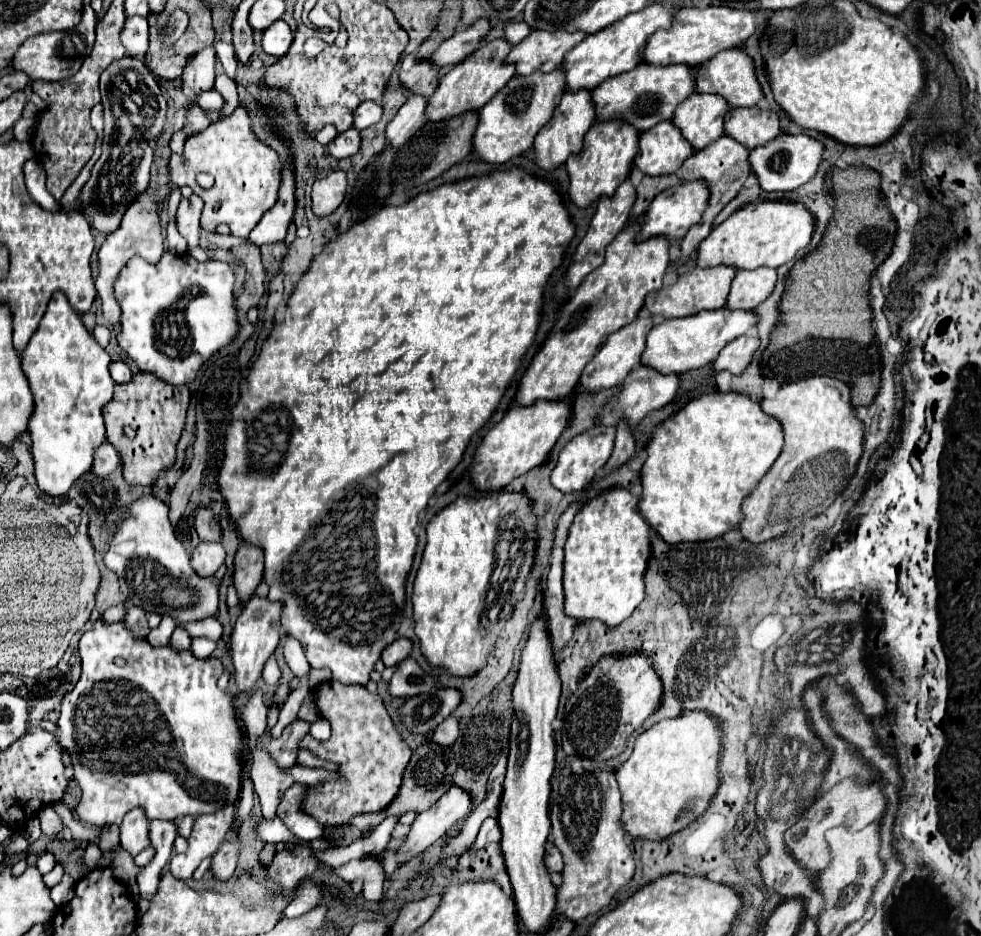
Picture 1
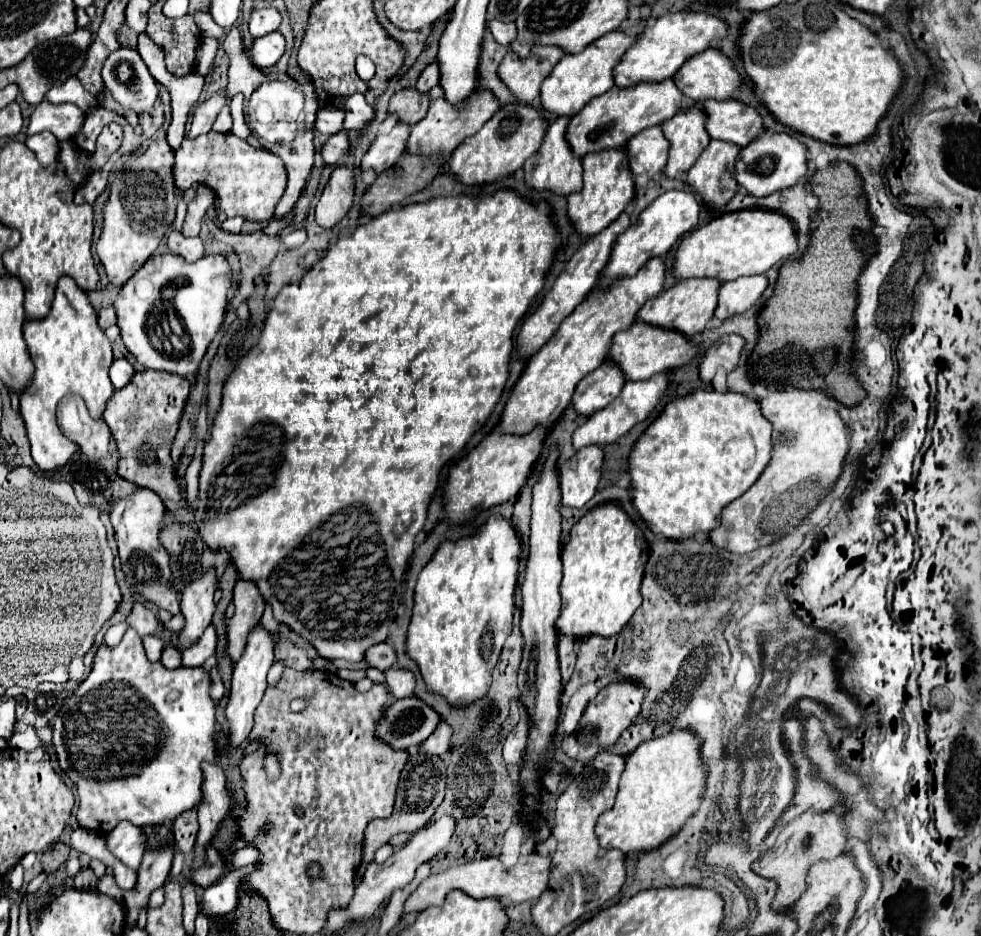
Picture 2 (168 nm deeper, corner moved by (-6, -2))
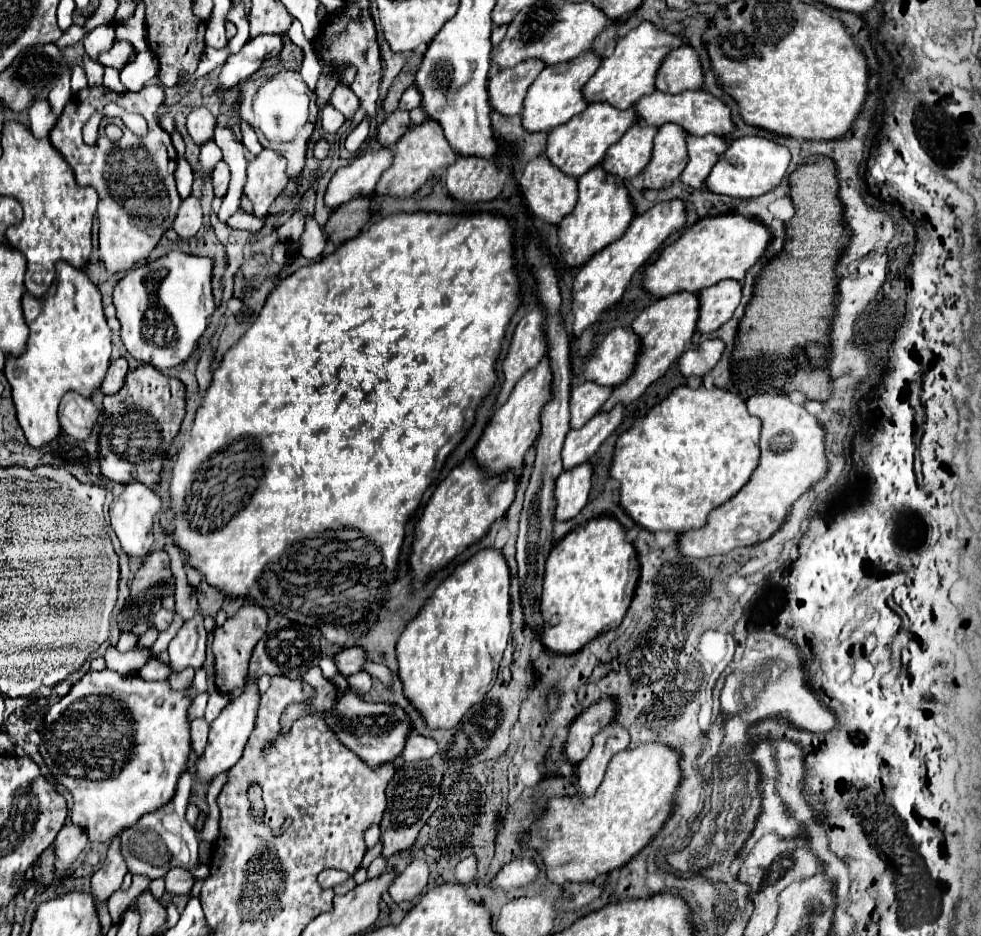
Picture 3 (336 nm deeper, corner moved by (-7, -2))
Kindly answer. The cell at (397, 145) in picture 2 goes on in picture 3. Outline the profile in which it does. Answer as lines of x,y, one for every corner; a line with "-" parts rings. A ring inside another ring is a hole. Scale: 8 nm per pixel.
380,147
376,153
364,153
350,161
348,165
342,165
326,187
324,205
328,209
336,209
348,203
350,199
370,195
382,171
390,167
390,151
392,149

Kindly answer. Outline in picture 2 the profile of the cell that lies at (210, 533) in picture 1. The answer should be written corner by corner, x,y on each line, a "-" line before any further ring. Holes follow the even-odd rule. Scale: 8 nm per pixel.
141,371
141,373
135,373
135,377
131,379
127,387
113,393
113,397
107,403
103,419
109,425
119,449
117,473
139,487
147,487
155,491
163,499
167,507
167,515
173,521
195,525
197,509
187,505
187,497
185,497
187,493
181,487
181,479
175,475
175,467
169,457
189,391
191,391
191,385
181,375
173,375
165,371
-
147,449
151,449
149,455
147,455
-
147,459
149,459
149,465
145,465

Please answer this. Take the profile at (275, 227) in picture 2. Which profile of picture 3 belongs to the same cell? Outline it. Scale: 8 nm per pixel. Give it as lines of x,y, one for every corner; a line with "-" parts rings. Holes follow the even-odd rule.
238,209
230,219
228,219
228,225
232,229
246,229
246,231
260,231
264,227
264,219
258,219
258,217
252,217
248,213
244,213
242,209

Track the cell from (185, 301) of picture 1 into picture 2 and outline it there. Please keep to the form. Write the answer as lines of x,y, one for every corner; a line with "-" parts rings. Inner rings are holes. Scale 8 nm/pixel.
165,253
149,257
141,269
121,287
115,299
117,325
121,329
121,339
133,357
145,367
155,371
167,371
175,375
197,373
201,359
207,353
209,341
217,335
225,319
227,293
231,289
231,267
223,255
205,255
195,263
187,263
183,257

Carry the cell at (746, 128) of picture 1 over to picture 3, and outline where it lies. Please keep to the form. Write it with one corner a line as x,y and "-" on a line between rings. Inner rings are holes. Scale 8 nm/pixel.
698,89
698,91
682,91
682,93
676,93
676,95
654,91
654,93
646,95
646,97
642,97
634,105
634,111
648,125
660,127
664,123
676,123
690,135
708,135
708,133
712,133
712,135
724,137
724,135
734,131
734,125
732,125
732,119
730,119
730,109
720,99
716,99
714,95
710,95
710,93
702,91
702,89

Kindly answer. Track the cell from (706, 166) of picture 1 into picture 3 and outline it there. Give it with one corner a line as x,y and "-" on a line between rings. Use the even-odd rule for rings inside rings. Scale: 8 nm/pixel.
688,135
686,145
688,145
688,165
684,167
680,179
690,187
704,187
706,175
712,171
722,151
726,151
728,143
724,143
724,139
718,135
704,135
704,137

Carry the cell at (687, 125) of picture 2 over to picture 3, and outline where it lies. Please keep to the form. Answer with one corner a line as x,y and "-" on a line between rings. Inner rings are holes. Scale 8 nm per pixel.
666,123
654,137
652,159
642,171
644,189
666,189
676,177
680,177
686,165
686,135
682,127

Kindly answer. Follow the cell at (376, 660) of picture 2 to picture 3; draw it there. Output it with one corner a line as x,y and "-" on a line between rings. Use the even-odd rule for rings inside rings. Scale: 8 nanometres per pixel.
344,647
340,653
334,655
334,661
336,661
338,671
344,677
348,677
362,671
362,665
366,663
366,653
360,647

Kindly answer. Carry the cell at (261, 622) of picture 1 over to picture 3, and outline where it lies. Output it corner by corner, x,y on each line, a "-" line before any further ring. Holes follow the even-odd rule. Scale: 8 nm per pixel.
246,681
246,691
240,697
234,697
220,713
220,717
210,725
210,735
206,749
202,757
196,759
196,775
202,785
210,785
214,777
220,773
228,771
230,767
236,765
236,761
242,757
244,745
250,737
250,731
254,729
254,719
256,719
256,707
258,707
258,685

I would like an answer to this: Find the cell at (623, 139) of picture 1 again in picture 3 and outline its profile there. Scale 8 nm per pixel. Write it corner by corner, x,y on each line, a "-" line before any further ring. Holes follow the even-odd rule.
596,165
586,175
582,175
578,179
576,209
570,215
566,215
566,219
562,219
562,223
558,225
558,251
566,269
570,271
574,267
580,269
590,261
590,257
594,257
604,247
620,239
626,233
632,217
634,217
634,209
628,191
620,179
604,173
600,165

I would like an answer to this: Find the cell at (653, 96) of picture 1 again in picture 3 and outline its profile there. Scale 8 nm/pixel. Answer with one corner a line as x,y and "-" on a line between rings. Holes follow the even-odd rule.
592,103
586,107
586,111
582,115
576,115
574,119
570,119
570,123
566,123
566,127
556,127
554,131
548,133
544,155
562,173
578,179
602,161
608,147
614,145
626,133
626,129
636,123
636,119
638,117
632,107
626,111
618,111
616,107
612,107
608,103

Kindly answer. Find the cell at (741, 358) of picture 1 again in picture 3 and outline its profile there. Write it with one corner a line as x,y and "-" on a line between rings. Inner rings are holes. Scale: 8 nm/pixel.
708,339
698,345
692,345
688,351
684,351
678,359
678,371
684,377
690,375
706,375
722,357
724,343
720,339

